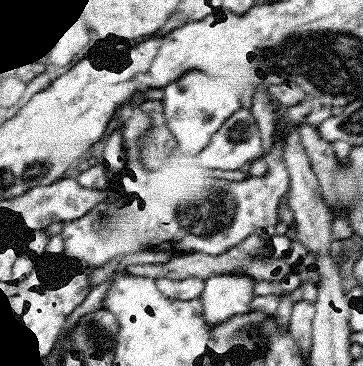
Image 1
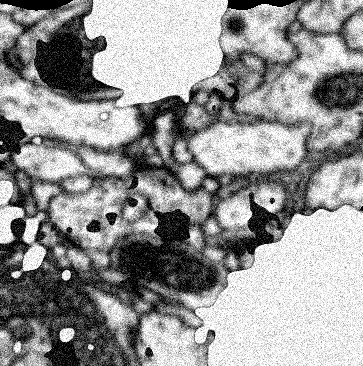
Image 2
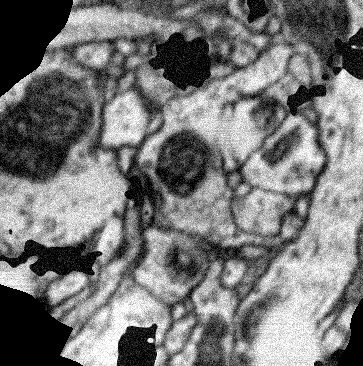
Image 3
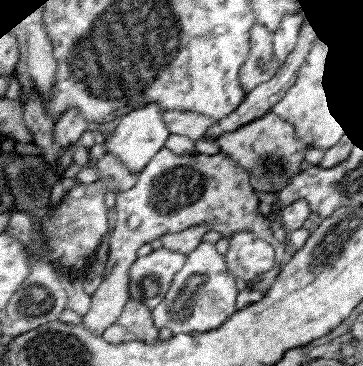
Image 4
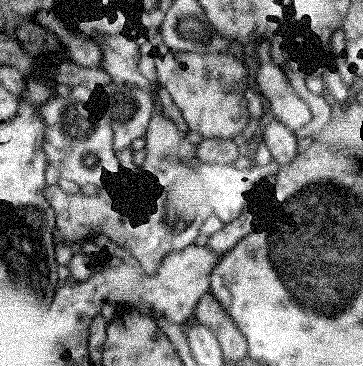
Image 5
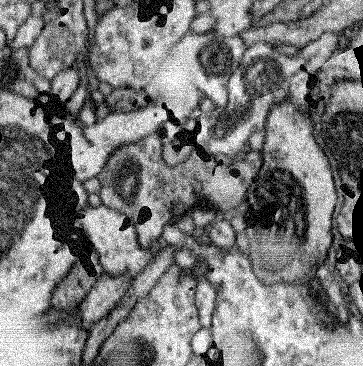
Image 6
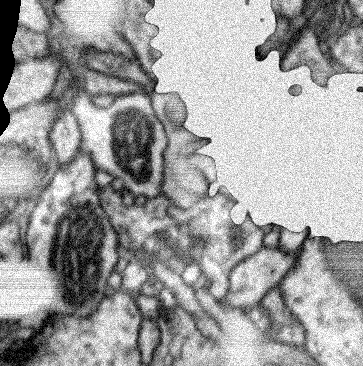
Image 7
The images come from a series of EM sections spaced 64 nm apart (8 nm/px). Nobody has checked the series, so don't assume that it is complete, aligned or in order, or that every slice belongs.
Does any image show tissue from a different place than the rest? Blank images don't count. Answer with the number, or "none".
2

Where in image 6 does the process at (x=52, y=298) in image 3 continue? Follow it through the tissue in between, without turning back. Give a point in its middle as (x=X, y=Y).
(x=106, y=292)

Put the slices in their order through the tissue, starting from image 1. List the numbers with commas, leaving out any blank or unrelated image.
1, 3, 4, 5, 6, 7

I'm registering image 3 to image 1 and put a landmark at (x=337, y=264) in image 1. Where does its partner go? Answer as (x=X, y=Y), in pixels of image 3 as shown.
(x=136, y=12)

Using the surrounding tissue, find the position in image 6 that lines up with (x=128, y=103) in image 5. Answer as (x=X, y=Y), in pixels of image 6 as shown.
(x=210, y=59)

